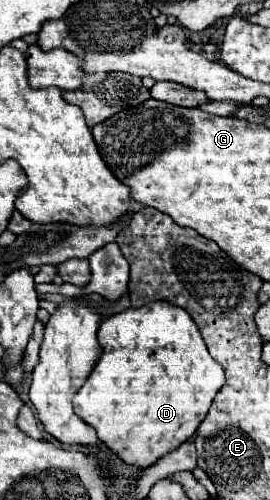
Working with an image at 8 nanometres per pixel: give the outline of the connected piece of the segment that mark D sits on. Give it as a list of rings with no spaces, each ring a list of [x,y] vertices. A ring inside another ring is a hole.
[[[152,302],[148,306],[142,306],[142,308],[128,308],[120,314],[114,314],[106,320],[102,320],[102,326],[98,328],[98,344],[102,348],[102,354],[100,354],[100,360],[98,364],[94,366],[92,374],[88,376],[88,380],[84,382],[84,386],[76,392],[74,396],[74,412],[76,416],[80,416],[86,424],[90,424],[96,432],[98,432],[98,438],[100,442],[104,442],[120,460],[124,460],[126,464],[130,466],[138,466],[138,468],[150,468],[154,466],[162,456],[166,456],[168,452],[176,450],[180,444],[184,444],[186,440],[190,440],[196,432],[196,428],[200,426],[200,422],[206,418],[212,402],[214,402],[214,396],[218,394],[218,390],[224,386],[224,370],[220,364],[214,362],[214,358],[208,354],[208,348],[204,346],[204,340],[196,328],[196,324],[192,322],[192,318],[180,310],[178,306],[172,306],[170,302]]]

